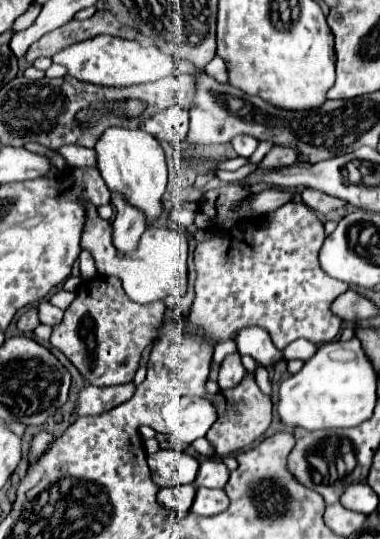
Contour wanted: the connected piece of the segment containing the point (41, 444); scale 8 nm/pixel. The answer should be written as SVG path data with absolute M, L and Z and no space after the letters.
M40 432L40 434L36 434L36 436L34 436L34 442L32 442L32 448L30 448L30 458L28 458L28 462L38 460L38 458L50 448L52 440L54 440L54 438L52 438L48 432Z

